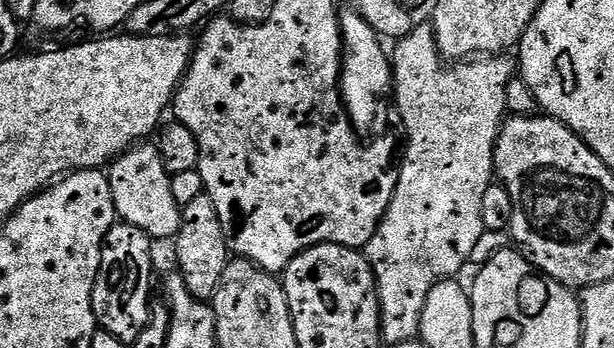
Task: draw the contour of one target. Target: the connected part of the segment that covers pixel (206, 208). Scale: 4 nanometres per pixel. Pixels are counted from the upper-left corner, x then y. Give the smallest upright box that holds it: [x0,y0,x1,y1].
[174,194,230,302]

